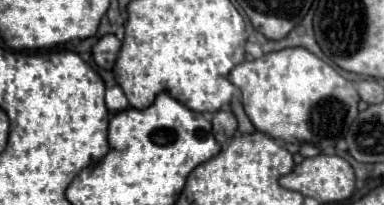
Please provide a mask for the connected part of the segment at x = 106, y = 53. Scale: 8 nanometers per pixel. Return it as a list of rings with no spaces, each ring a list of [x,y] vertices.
[[[113,34],[103,36],[103,38],[93,46],[93,60],[95,60],[95,64],[97,64],[99,68],[113,70],[115,60],[117,60],[117,54],[119,54],[119,48],[121,48],[121,42],[119,42]]]

